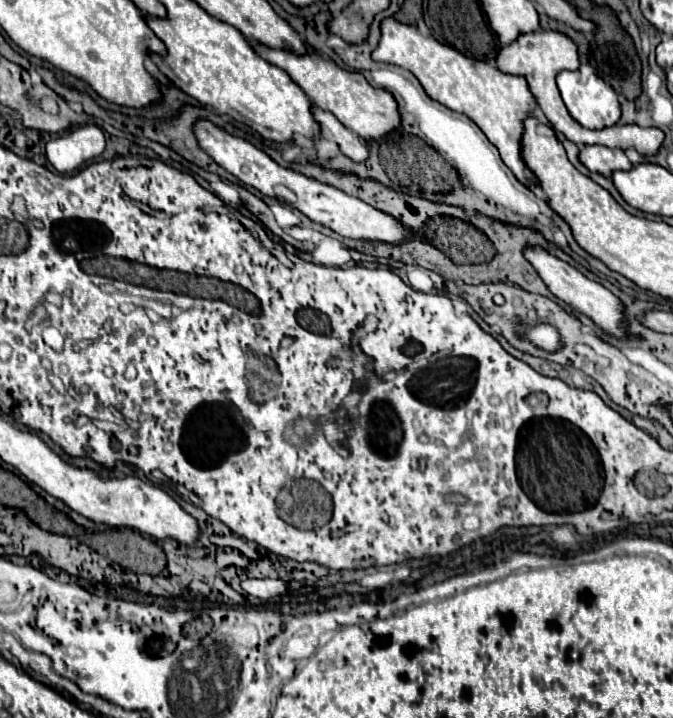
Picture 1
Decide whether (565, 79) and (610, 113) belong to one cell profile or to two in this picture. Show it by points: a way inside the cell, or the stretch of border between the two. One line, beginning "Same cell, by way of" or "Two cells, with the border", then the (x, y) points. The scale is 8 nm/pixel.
Same cell, by way of (584, 93), (613, 110)

